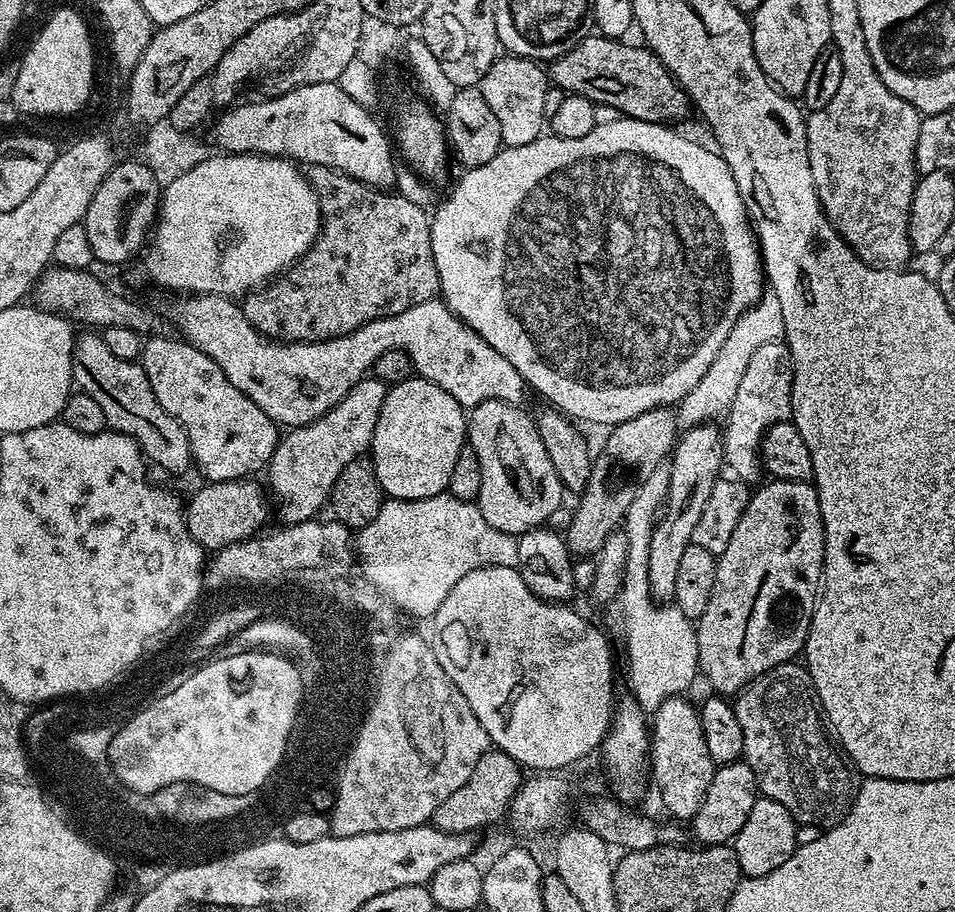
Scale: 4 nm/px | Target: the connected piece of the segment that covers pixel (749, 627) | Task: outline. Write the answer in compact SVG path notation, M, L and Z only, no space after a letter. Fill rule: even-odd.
M769 479L761 483L748 497L748 505L738 518L738 527L734 529L734 538L730 538L730 543L726 550L716 562L716 577L714 578L714 590L710 590L710 602L706 602L706 610L700 616L696 624L696 641L698 642L698 658L700 659L700 672L708 679L708 684L712 687L713 693L725 698L735 697L754 678L758 678L764 672L769 672L772 668L777 668L783 664L795 661L803 653L804 643L810 630L812 615L816 609L816 601L819 597L824 578L824 523L820 513L820 503L815 487L811 483L802 480L778 480Z

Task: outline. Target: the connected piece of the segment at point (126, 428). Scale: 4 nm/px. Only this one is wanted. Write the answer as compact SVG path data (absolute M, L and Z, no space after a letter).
M81 335L72 349L72 379L79 391L102 406L108 428L129 436L151 463L153 460L162 471L173 472L176 476L193 467L186 430L173 416L166 414L154 398L154 390L150 386L150 378L146 378L143 364L117 358L106 346L103 335Z

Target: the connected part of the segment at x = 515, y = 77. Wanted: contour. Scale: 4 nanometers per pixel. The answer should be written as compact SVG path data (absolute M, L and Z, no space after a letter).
M504 54L492 63L490 70L486 70L480 79L478 86L482 90L482 98L486 98L490 110L494 110L498 117L498 126L502 126L502 142L509 148L526 146L526 142L534 142L545 131L543 107L550 76L540 68L543 67L535 60Z

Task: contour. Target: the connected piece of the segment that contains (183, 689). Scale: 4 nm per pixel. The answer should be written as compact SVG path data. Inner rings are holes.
M257 650L234 654L225 659L224 663L211 663L202 665L192 670L175 685L177 696L170 697L170 702L156 704L153 712L146 713L146 718L135 720L131 716L132 724L124 728L123 734L117 736L117 745L114 746L114 758L116 759L116 771L124 776L132 784L134 790L155 790L156 784L168 784L179 782L181 778L195 778L202 784L219 786L221 791L247 791L256 784L260 784L263 776L268 776L268 768L276 765L278 750L284 744L284 736L290 735L292 713L298 710L298 697L301 695L300 687L305 683L301 671L287 655L277 654L272 650Z

